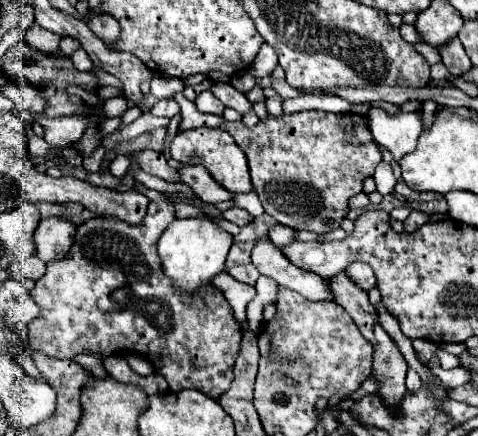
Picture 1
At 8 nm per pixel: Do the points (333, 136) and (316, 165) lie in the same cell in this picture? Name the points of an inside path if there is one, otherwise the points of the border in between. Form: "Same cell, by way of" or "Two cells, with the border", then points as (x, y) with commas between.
Same cell, by way of (321, 151)

